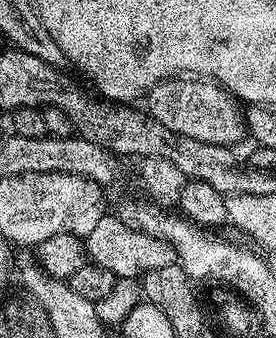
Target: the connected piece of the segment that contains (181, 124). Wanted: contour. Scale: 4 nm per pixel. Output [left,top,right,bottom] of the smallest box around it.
[146,77,245,146]

